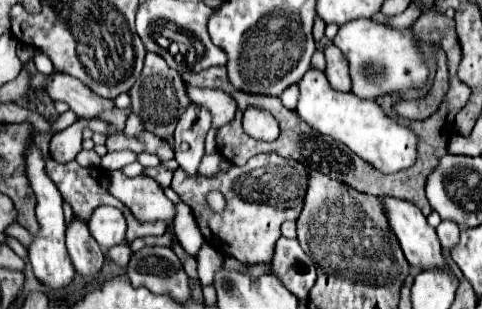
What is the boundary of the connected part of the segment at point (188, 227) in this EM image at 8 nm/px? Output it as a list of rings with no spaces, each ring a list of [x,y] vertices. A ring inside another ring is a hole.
[[[176,203],[176,215],[174,215],[172,227],[182,249],[192,257],[196,257],[196,253],[204,245],[204,237],[192,217],[192,209],[186,203]]]

